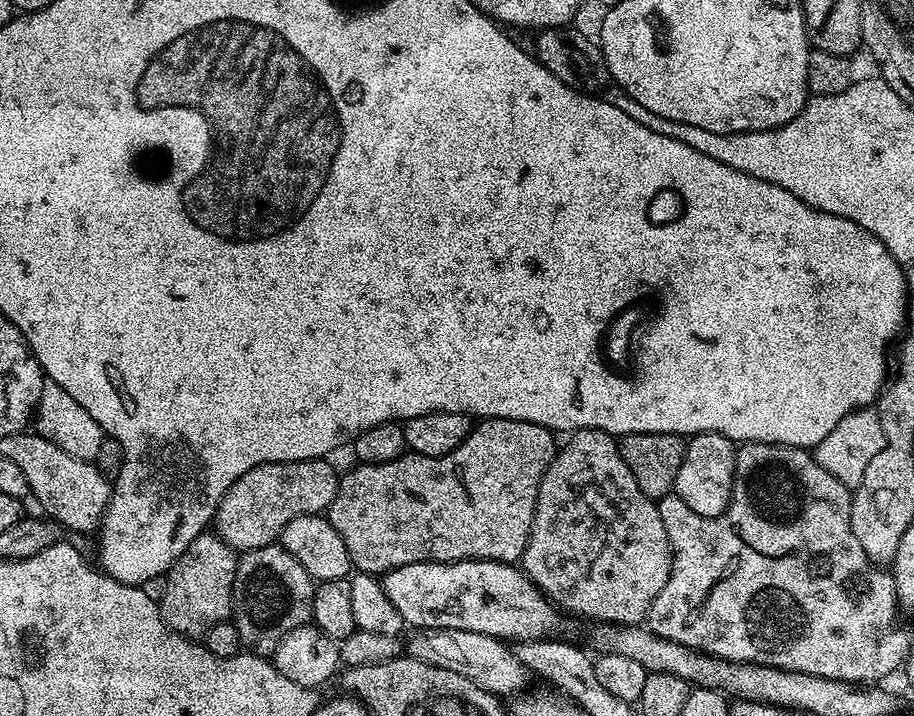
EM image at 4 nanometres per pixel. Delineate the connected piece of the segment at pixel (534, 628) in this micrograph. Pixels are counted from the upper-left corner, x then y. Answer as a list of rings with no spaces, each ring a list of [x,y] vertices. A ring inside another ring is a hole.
[[[456,560],[452,564],[438,562],[414,562],[410,566],[398,566],[383,573],[382,583],[386,598],[394,602],[398,614],[402,614],[409,629],[453,628],[470,630],[478,634],[494,636],[503,642],[538,640],[549,635],[552,623],[558,615],[547,596],[524,575],[519,567],[499,564],[496,560]]]

